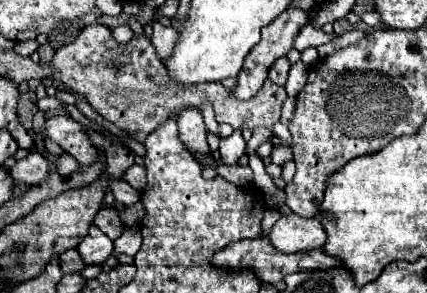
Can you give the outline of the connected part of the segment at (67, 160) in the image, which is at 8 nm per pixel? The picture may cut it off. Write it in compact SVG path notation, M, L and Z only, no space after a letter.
M64 153L59 157L57 162L57 172L63 176L67 177L70 174L73 174L78 168L80 164L69 154Z

